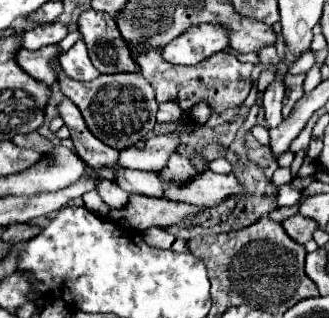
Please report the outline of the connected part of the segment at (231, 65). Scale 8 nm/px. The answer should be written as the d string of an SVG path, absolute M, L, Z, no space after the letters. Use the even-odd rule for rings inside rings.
M150 50L144 56L138 56L138 66L142 76L152 84L156 90L156 102L176 102L182 110L188 110L190 106L196 106L198 102L206 102L212 108L212 114L222 114L228 108L242 106L244 100L250 94L250 74L252 64L242 64L236 60L230 52L216 52L208 60L204 60L198 66L174 66L168 64L160 50Z

